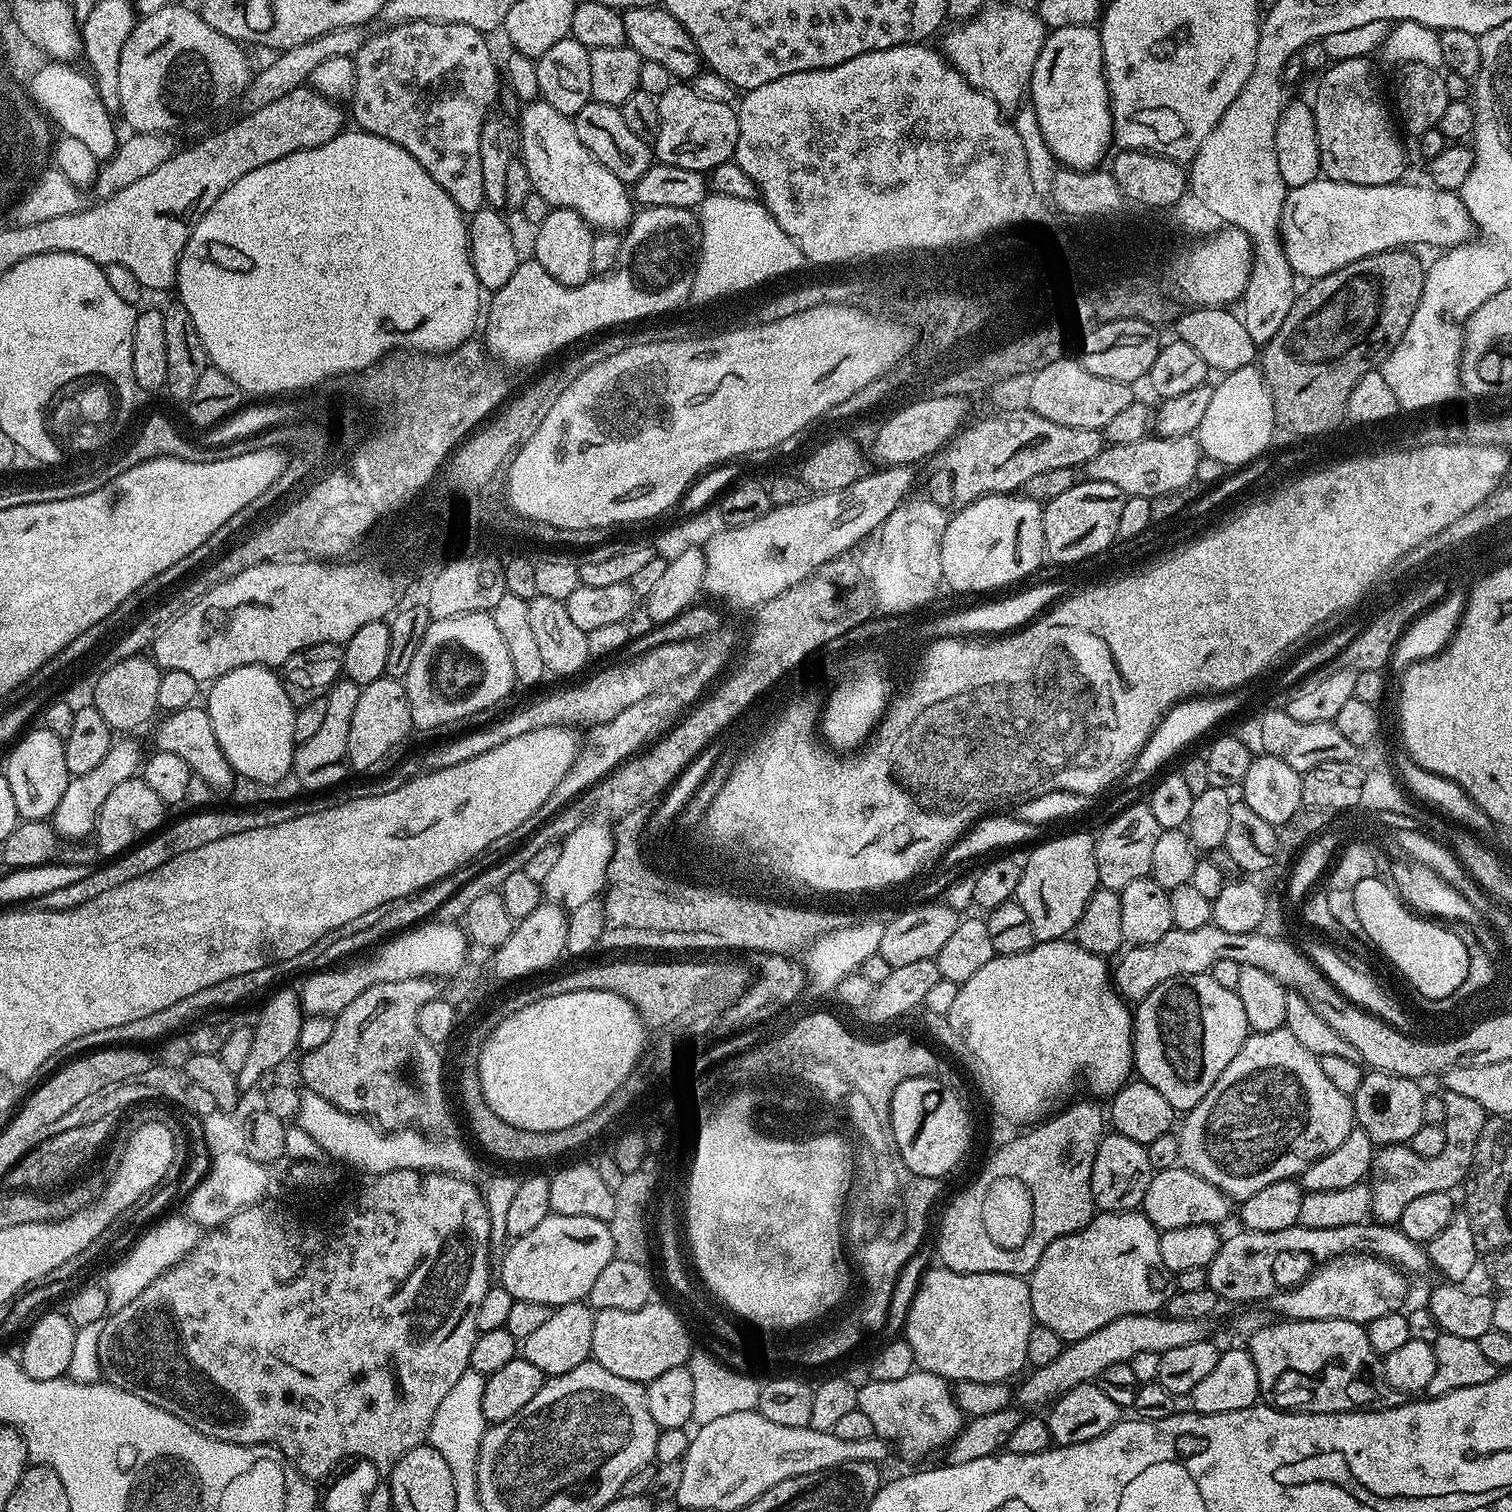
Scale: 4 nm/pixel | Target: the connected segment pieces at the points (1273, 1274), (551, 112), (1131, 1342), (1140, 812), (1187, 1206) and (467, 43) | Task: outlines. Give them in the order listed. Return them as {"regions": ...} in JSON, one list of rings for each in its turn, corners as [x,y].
{"regions":[[[[1365,1222],[1362,1224],[1355,1224],[1354,1226],[1334,1226],[1330,1230],[1310,1230],[1304,1228],[1302,1225],[1295,1224],[1293,1228],[1287,1228],[1286,1230],[1270,1230],[1269,1232],[1249,1232],[1247,1230],[1239,1230],[1232,1237],[1225,1239],[1220,1245],[1218,1254],[1214,1254],[1214,1262],[1210,1262],[1208,1269],[1208,1287],[1214,1290],[1214,1294],[1221,1301],[1224,1300],[1237,1300],[1240,1304],[1252,1304],[1255,1300],[1264,1300],[1264,1302],[1271,1301],[1274,1293],[1277,1289],[1283,1290],[1285,1288],[1293,1288],[1295,1284],[1302,1283],[1306,1277],[1312,1273],[1313,1268],[1326,1263],[1334,1256],[1347,1256],[1349,1254],[1371,1254],[1377,1256],[1379,1260],[1387,1260],[1389,1264],[1396,1265],[1401,1272],[1405,1274],[1413,1274],[1412,1272],[1424,1272],[1429,1271],[1430,1265],[1428,1263],[1428,1254],[1423,1243],[1406,1238],[1406,1234],[1400,1231],[1399,1227],[1390,1224],[1381,1224],[1379,1222]]],[[[543,98],[525,103],[519,109],[519,116],[518,156],[526,166],[532,190],[540,194],[552,208],[574,210],[593,229],[623,233],[631,224],[634,215],[634,200],[630,195],[629,185],[624,184],[614,174],[610,174],[610,170],[606,170],[606,166],[602,166],[602,162],[598,162],[598,158],[594,158],[594,154],[590,154],[586,146],[582,146],[573,117],[564,116],[558,110],[554,110],[554,106],[550,106]]],[[[1167,1314],[1123,1316],[1102,1326],[1102,1330],[1094,1330],[1094,1334],[1086,1334],[1086,1338],[1071,1341],[1064,1347],[1062,1354],[1058,1354],[1058,1358],[1054,1358],[1054,1362],[1050,1362],[1050,1366],[1032,1368],[1029,1371],[1029,1376],[1021,1382],[1020,1388],[1018,1384],[1015,1389],[1015,1403],[1028,1410],[1038,1410],[1042,1404],[1044,1404],[1043,1406],[1051,1405],[1053,1400],[1058,1399],[1064,1392],[1069,1392],[1074,1386],[1095,1381],[1102,1374],[1102,1370],[1106,1370],[1106,1366],[1126,1364],[1134,1358],[1134,1354],[1142,1354],[1142,1350],[1161,1353],[1166,1350],[1174,1350],[1177,1346],[1190,1346],[1190,1342],[1209,1339],[1208,1326],[1210,1326],[1208,1320],[1187,1320],[1186,1318],[1174,1318]]],[[[1144,802],[1130,806],[1125,812],[1113,817],[1108,824],[1103,825],[1099,829],[1100,836],[1098,832],[1095,837],[1099,887],[1119,890],[1130,886],[1130,882],[1134,882],[1138,878],[1148,876],[1154,846],[1158,842],[1161,831],[1154,814]]],[[[1182,1166],[1161,1168],[1153,1171],[1150,1186],[1146,1186],[1142,1211],[1146,1219],[1158,1230],[1178,1226],[1223,1225],[1228,1211],[1234,1208],[1233,1201],[1218,1186],[1210,1186],[1206,1178],[1198,1178]]],[[[405,20],[403,24],[393,24],[383,30],[385,32],[376,32],[373,36],[371,33],[365,39],[364,45],[356,51],[354,57],[356,81],[350,97],[350,105],[352,104],[352,112],[350,108],[351,119],[353,116],[357,126],[360,127],[357,129],[363,130],[367,135],[386,138],[390,142],[402,146],[402,150],[406,150],[406,154],[413,156],[422,166],[422,170],[426,170],[426,174],[430,174],[430,178],[434,178],[434,182],[438,182],[438,186],[442,186],[442,190],[446,190],[446,194],[450,194],[450,198],[459,206],[461,212],[465,214],[477,212],[480,208],[485,207],[484,191],[482,190],[482,158],[478,154],[480,135],[484,121],[493,111],[492,103],[495,102],[496,95],[498,95],[497,100],[501,95],[500,82],[502,84],[502,72],[498,67],[498,60],[492,57],[492,48],[488,45],[489,37],[483,32],[474,30],[474,26],[439,24],[433,20]]]]}

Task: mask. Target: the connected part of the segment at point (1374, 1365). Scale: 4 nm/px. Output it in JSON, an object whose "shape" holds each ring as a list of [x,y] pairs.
{"shape":[[[1287,1318],[1275,1322],[1255,1329],[1246,1341],[1258,1370],[1260,1395],[1271,1407],[1290,1412],[1355,1412],[1405,1403],[1405,1393],[1387,1382],[1384,1361],[1370,1346],[1365,1325]]]}

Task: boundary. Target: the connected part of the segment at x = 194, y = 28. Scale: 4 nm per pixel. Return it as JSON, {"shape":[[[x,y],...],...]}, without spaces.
{"shape":[[[180,2],[139,17],[130,38],[126,38],[122,46],[118,62],[122,117],[133,133],[180,134],[183,128],[192,128],[226,111],[244,95],[254,75],[254,68],[248,65],[248,56],[243,51],[247,52],[237,41],[226,38],[226,34],[218,34],[214,26],[200,17],[195,7],[187,8]]]}

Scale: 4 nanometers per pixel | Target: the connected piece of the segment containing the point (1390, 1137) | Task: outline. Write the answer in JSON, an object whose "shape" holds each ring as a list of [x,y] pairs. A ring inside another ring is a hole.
{"shape":[[[1365,1071],[1362,1078],[1362,1086],[1352,1097],[1352,1114],[1355,1123],[1372,1140],[1376,1146],[1404,1146],[1412,1141],[1414,1134],[1418,1134],[1420,1127],[1424,1125],[1422,1118],[1422,1106],[1424,1105],[1425,1089],[1420,1089],[1421,1085],[1410,1078],[1402,1078],[1394,1074],[1385,1072]]]}

